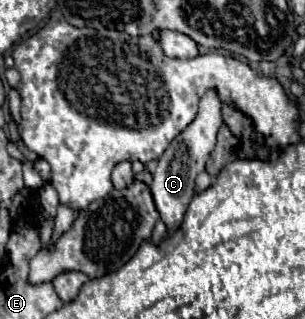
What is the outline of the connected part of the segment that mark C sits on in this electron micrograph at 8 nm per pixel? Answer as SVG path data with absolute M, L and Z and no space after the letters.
M209 89L199 101L199 111L197 111L197 117L193 119L193 123L189 123L189 127L185 127L185 131L181 131L181 135L177 135L177 139L173 139L173 143L169 143L165 153L159 157L159 165L153 173L151 193L155 199L157 211L163 219L163 223L167 225L169 233L181 225L187 205L195 195L195 177L201 171L205 171L205 161L215 147L215 135L223 123L221 105L223 103L217 99L217 91Z

